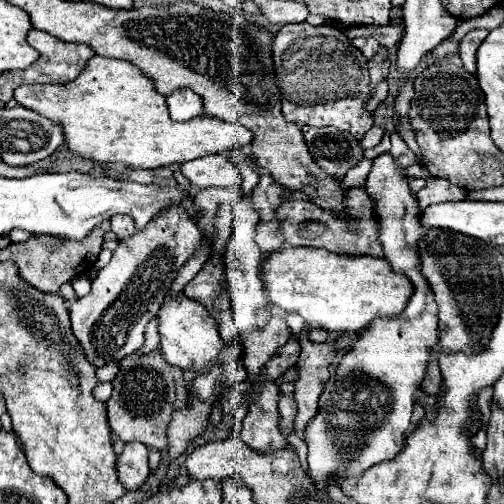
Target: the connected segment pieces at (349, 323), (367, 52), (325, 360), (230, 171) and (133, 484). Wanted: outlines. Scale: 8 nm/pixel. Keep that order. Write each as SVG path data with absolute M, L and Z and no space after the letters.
M284 246L260 264L260 278L264 280L270 304L284 312L296 312L308 324L338 334L356 334L374 318L398 316L412 294L408 278L392 272L386 258L340 256L324 248Z
M354 38L352 44L364 54L366 60L372 60L372 56L378 52L378 42L374 38Z
M302 342L300 352L300 380L296 382L294 400L298 406L298 414L294 418L296 434L304 440L304 428L306 422L318 412L318 396L324 388L324 382L330 374L330 364L334 362L338 352L336 342L328 344L314 344L314 342Z
M210 154L204 158L184 162L180 170L196 188L236 186L242 182L236 164L224 154Z
M140 442L126 444L124 452L116 460L118 480L126 490L140 490L148 478L148 450Z

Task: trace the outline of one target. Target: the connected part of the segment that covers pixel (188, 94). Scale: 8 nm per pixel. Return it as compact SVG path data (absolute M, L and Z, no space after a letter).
M176 90L166 98L166 102L170 108L170 118L176 122L192 120L204 112L200 96L196 96L192 90Z

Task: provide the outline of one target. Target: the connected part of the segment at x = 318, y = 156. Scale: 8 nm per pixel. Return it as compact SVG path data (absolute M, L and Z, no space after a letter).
M302 126L302 134L314 160L336 180L342 180L346 172L364 158L360 142L352 134L340 132L338 128Z

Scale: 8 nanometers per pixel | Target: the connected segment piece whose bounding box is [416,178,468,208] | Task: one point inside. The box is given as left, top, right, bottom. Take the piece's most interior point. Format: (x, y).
(436, 190)

